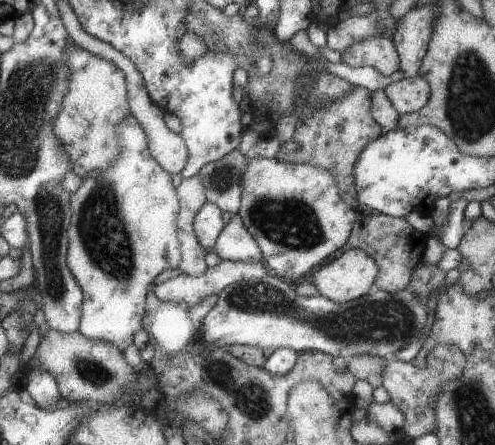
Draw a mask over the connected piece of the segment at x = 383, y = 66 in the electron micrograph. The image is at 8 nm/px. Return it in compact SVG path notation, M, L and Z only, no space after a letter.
M379 36L363 39L347 47L341 55L341 63L353 68L373 67L377 73L389 76L400 70L400 57L390 38Z

